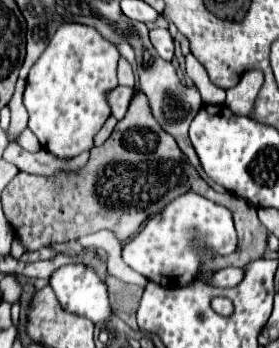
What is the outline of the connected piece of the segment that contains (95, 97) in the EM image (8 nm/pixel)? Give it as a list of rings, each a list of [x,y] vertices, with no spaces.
[[[62,23],[54,37],[50,39],[46,51],[30,69],[24,91],[24,105],[28,109],[30,131],[38,137],[40,145],[60,159],[72,159],[82,151],[90,151],[94,147],[94,135],[100,131],[104,121],[110,117],[110,105],[106,101],[106,93],[118,87],[116,65],[120,59],[120,51],[108,39],[104,39],[96,29],[80,23]]]

